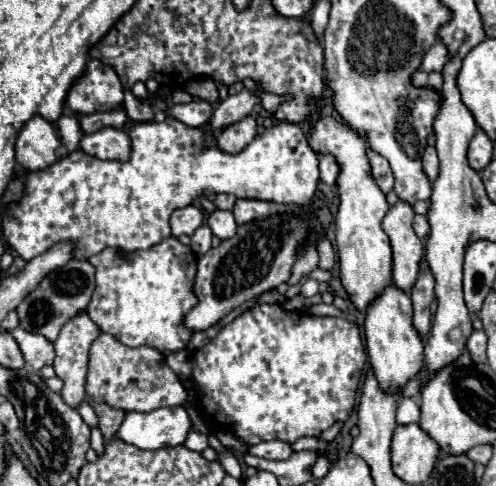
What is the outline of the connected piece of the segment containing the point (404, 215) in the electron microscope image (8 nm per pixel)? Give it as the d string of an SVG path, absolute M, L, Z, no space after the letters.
M398 200L382 220L382 230L388 234L392 246L392 280L404 292L412 290L422 258L422 242L412 230L412 218L412 206Z

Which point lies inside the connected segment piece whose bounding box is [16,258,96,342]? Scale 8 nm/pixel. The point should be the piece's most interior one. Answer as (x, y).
(64, 293)

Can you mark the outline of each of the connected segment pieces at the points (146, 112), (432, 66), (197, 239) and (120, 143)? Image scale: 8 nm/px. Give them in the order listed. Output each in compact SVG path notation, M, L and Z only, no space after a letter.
M126 88L124 90L124 108L126 108L126 114L130 120L136 120L136 122L150 122L154 118L154 112L148 104L140 104L136 100L136 96Z
M436 42L430 46L428 54L424 54L424 58L420 62L420 70L422 72L440 72L446 60L448 60L446 46L442 42Z
M202 224L202 226L194 232L190 248L192 248L192 252L194 252L196 256L202 256L202 254L206 254L206 252L210 250L210 242L212 242L212 230L210 230L206 224Z
M102 128L80 140L80 150L92 154L100 160L128 160L130 158L130 138L124 130Z

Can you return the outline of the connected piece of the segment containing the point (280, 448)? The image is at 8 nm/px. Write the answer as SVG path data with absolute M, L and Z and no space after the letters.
M272 440L272 442L260 442L260 444L254 444L254 446L248 446L246 454L268 458L268 460L286 460L292 454L292 448L290 448L288 442Z

